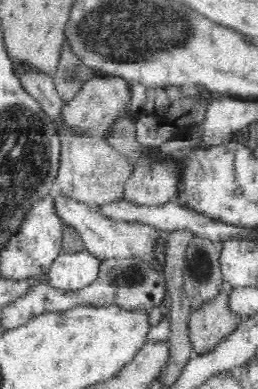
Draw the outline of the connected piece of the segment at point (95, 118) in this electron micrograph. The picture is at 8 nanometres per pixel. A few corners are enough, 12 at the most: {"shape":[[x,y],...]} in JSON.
{"shape":[[91,76],[63,102],[63,124],[104,139],[129,110],[129,82]]}

